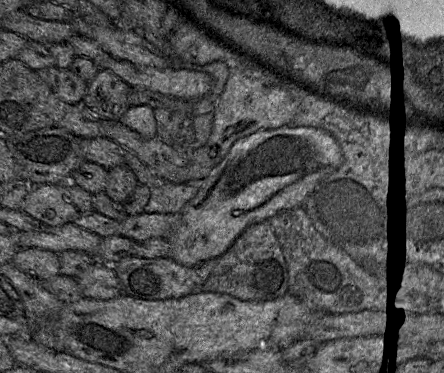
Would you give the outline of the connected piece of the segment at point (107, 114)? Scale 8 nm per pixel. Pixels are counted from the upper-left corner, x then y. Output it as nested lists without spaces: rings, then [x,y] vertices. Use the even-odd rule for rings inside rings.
[[[100,70],[88,84],[83,105],[104,121],[121,121],[130,107],[130,87],[108,70]]]

